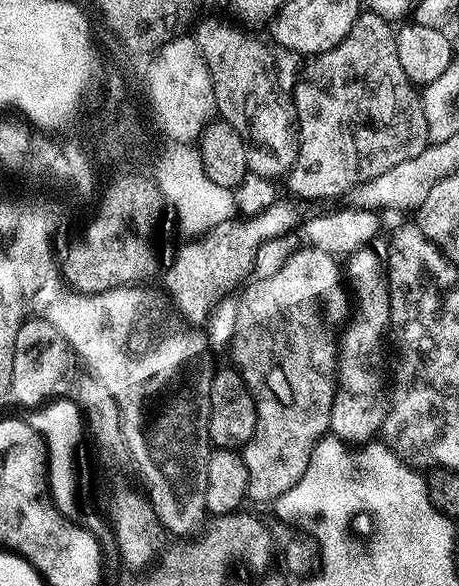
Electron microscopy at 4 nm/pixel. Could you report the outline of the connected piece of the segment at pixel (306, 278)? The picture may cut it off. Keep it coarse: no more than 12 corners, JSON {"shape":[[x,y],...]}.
{"shape":[[298,250],[237,294],[254,396],[247,498],[273,503],[330,433],[344,281]]}

